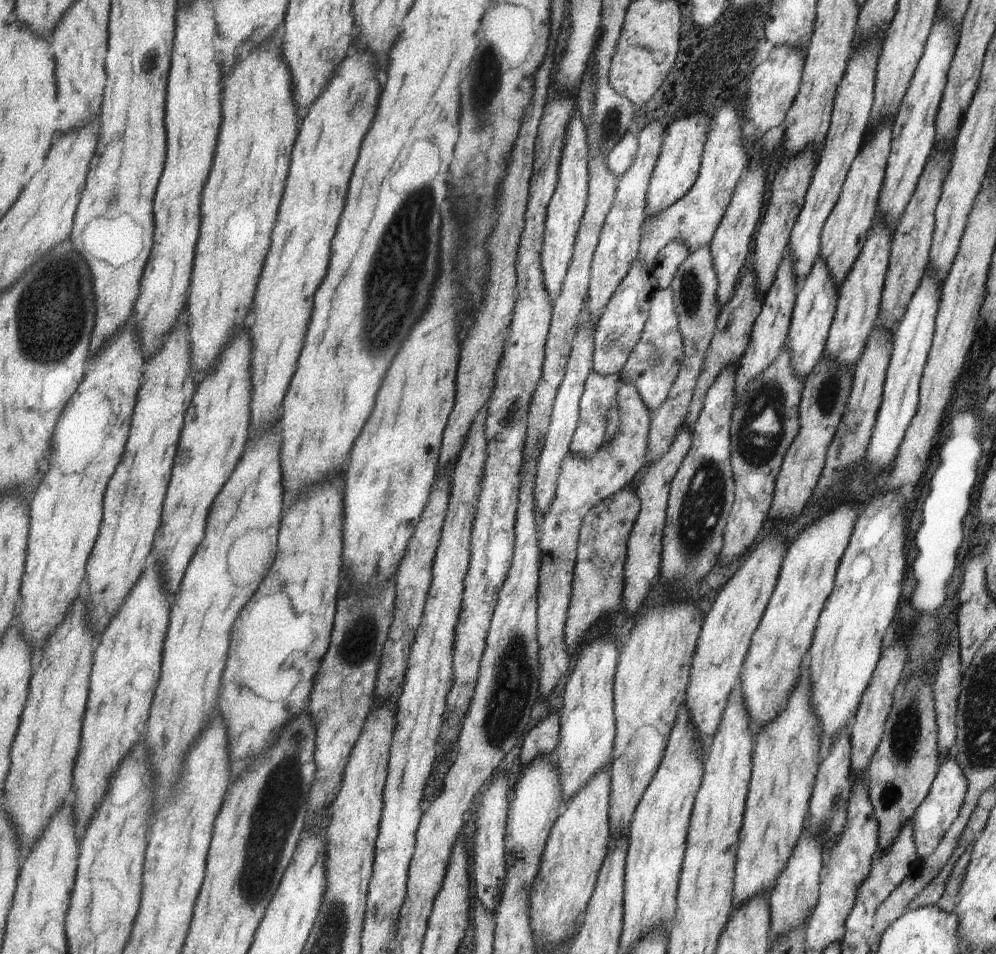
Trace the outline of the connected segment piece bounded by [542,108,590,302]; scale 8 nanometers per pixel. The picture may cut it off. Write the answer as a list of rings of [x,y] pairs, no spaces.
[[[576,109],[576,115],[568,128],[568,139],[563,151],[560,168],[558,190],[551,199],[546,220],[545,240],[542,250],[542,267],[547,292],[555,302],[561,294],[571,261],[574,258],[574,248],[578,239],[582,218],[586,214],[590,198],[588,126],[582,119],[582,114]]]

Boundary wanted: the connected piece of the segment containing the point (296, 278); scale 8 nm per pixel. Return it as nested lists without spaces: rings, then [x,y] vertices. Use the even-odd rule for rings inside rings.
[[[365,52],[347,58],[343,66],[333,76],[325,94],[309,108],[307,118],[303,120],[303,128],[299,132],[299,140],[295,142],[293,162],[291,162],[291,176],[287,180],[287,192],[283,196],[283,204],[279,210],[279,224],[275,226],[273,246],[267,256],[267,264],[263,270],[263,280],[259,282],[259,294],[255,296],[255,328],[251,328],[251,336],[255,336],[255,398],[251,400],[251,432],[259,432],[269,428],[281,416],[281,404],[285,400],[285,392],[289,382],[297,370],[299,354],[305,346],[305,336],[311,322],[311,312],[314,311],[313,296],[321,282],[327,276],[329,260],[331,260],[331,242],[337,232],[339,218],[345,208],[349,180],[353,168],[359,160],[363,138],[369,132],[369,126],[377,112],[379,100],[379,74],[373,66],[373,58]],[[363,102],[361,108],[353,108],[353,104]]]

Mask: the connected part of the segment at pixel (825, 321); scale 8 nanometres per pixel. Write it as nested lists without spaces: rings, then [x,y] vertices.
[[[819,256],[814,260],[812,270],[796,286],[794,305],[786,334],[786,349],[794,374],[804,380],[822,356],[828,328],[835,312],[837,287],[831,282],[826,265]]]

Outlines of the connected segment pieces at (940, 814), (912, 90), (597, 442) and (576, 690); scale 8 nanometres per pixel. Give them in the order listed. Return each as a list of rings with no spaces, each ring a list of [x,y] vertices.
[[[951,754],[940,765],[928,790],[927,796],[919,803],[910,818],[912,839],[917,860],[928,857],[937,848],[943,833],[951,826],[962,805],[967,781],[959,770],[958,764]]]
[[[935,17],[918,60],[913,78],[901,99],[898,111],[890,124],[890,149],[885,163],[883,180],[876,198],[876,214],[886,221],[892,232],[905,210],[925,162],[933,149],[934,118],[945,84],[946,72],[954,55],[957,31],[948,19]]]
[[[594,370],[589,375],[586,382],[586,390],[580,403],[580,419],[570,446],[571,452],[581,457],[593,457],[603,446],[606,438],[606,428],[608,427],[608,416],[610,410],[617,404],[617,392],[619,392],[621,382],[621,375],[605,376]]]
[[[606,638],[590,641],[584,646],[576,660],[570,678],[565,685],[565,697],[559,711],[561,720],[561,739],[556,748],[558,769],[562,776],[563,806],[577,796],[603,769],[612,764],[614,754],[614,740],[617,735],[617,720],[614,703],[614,678],[618,671],[619,650],[617,646]]]

